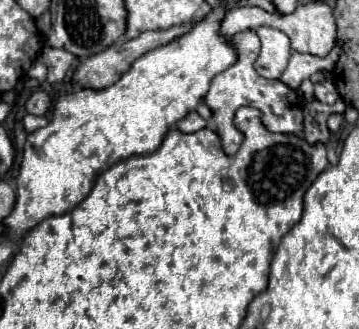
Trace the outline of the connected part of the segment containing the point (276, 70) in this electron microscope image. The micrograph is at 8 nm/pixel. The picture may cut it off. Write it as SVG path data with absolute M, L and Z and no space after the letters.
M259 27L257 35L261 39L261 55L255 61L255 69L267 79L279 79L291 57L289 37L273 27Z

